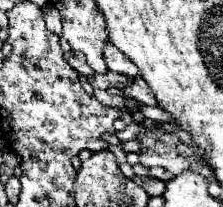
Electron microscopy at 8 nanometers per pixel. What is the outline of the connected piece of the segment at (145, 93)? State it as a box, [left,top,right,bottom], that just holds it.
[123,77,157,105]

